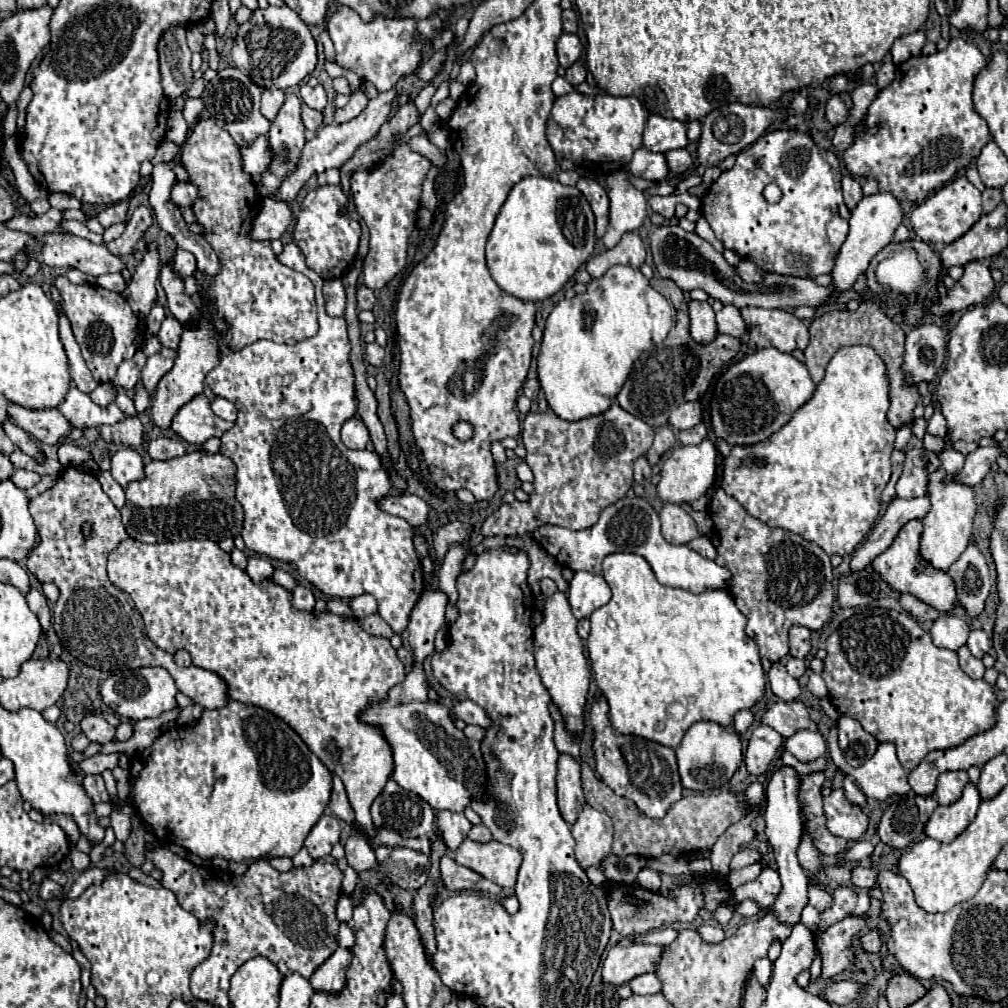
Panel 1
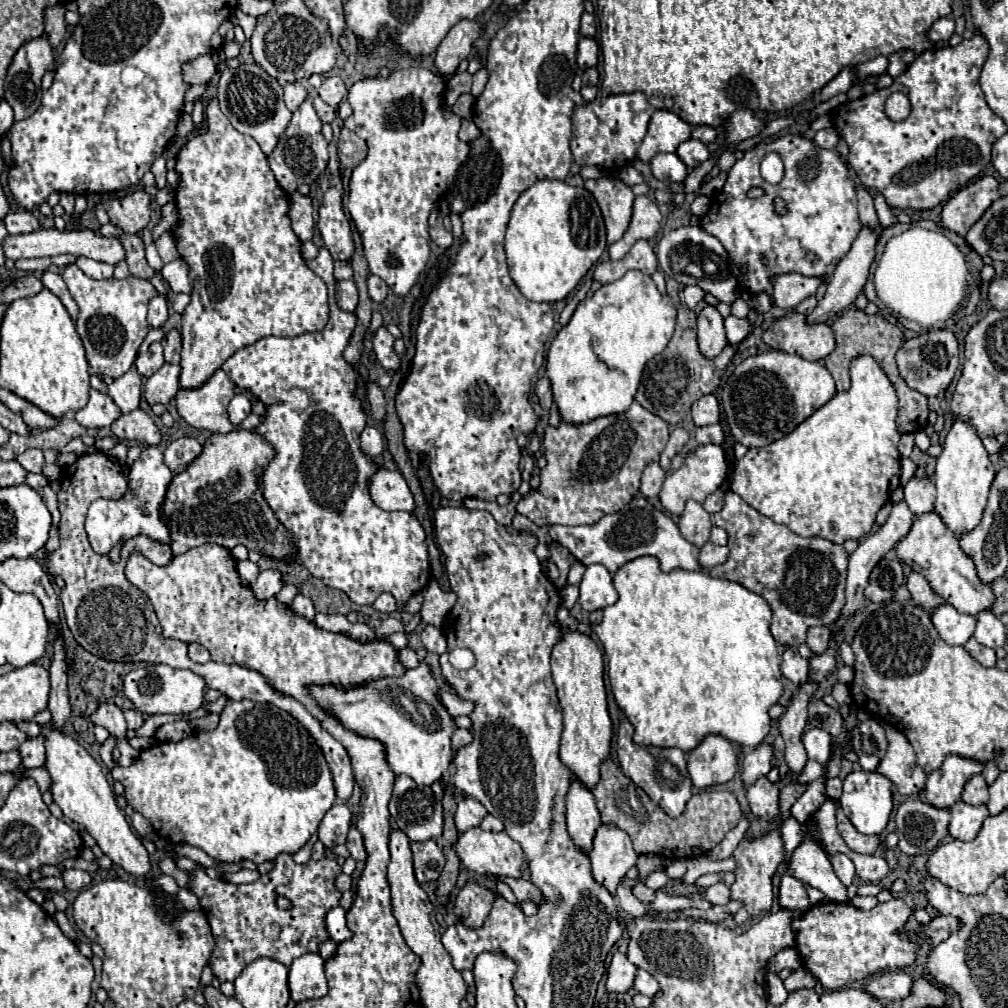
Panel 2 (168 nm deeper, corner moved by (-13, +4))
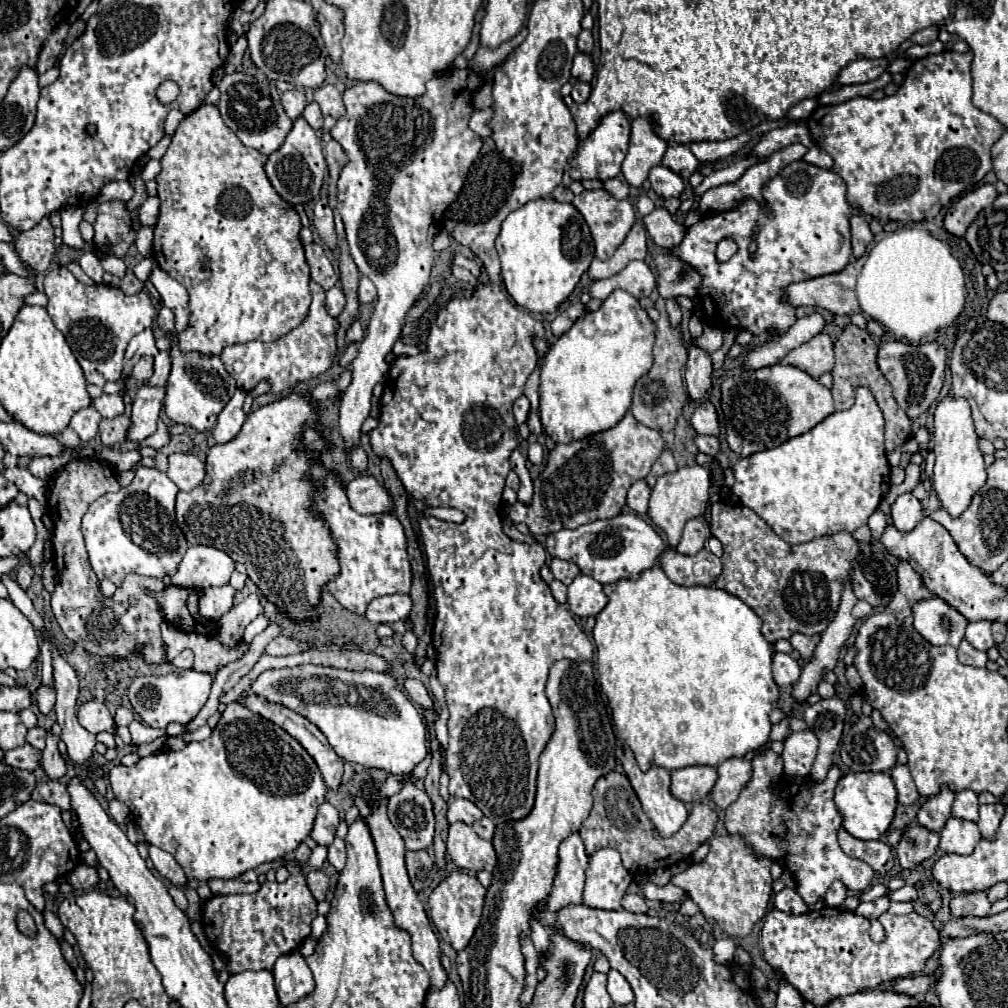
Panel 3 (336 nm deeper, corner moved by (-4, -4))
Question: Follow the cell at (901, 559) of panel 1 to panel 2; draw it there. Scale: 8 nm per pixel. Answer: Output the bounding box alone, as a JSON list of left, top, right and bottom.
[896,512,994,614]

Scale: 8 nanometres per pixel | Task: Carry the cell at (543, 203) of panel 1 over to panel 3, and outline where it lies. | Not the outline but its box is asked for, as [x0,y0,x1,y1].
[495,198,595,314]

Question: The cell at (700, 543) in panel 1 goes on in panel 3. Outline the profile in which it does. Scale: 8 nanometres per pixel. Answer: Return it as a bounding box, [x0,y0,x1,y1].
[659,548,723,586]

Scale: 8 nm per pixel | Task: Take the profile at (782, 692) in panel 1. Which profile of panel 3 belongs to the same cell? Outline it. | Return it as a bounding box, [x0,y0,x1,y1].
[773,652,801,686]

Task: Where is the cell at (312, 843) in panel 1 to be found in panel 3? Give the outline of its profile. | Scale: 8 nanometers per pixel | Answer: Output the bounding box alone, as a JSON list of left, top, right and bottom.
[311,802,339,846]

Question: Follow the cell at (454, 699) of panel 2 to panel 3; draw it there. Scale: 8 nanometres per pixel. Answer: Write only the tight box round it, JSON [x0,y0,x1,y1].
[403,678,433,708]

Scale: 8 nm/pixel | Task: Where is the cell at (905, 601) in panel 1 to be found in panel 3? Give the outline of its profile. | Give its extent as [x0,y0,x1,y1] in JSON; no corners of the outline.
[897,560,931,604]

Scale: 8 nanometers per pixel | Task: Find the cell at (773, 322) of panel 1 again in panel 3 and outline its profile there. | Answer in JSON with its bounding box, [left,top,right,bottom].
[781,334,833,378]

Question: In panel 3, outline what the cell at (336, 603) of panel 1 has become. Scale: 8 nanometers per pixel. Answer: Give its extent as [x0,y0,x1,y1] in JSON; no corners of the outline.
[223,646,391,704]

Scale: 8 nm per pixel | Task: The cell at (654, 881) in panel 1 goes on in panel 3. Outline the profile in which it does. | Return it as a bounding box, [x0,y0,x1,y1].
[671,836,771,938]

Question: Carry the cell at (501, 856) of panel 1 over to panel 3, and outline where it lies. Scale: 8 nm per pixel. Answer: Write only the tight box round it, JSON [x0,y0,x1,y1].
[447,822,495,872]

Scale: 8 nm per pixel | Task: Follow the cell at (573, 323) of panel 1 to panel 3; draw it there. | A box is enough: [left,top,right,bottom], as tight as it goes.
[539,290,655,444]

